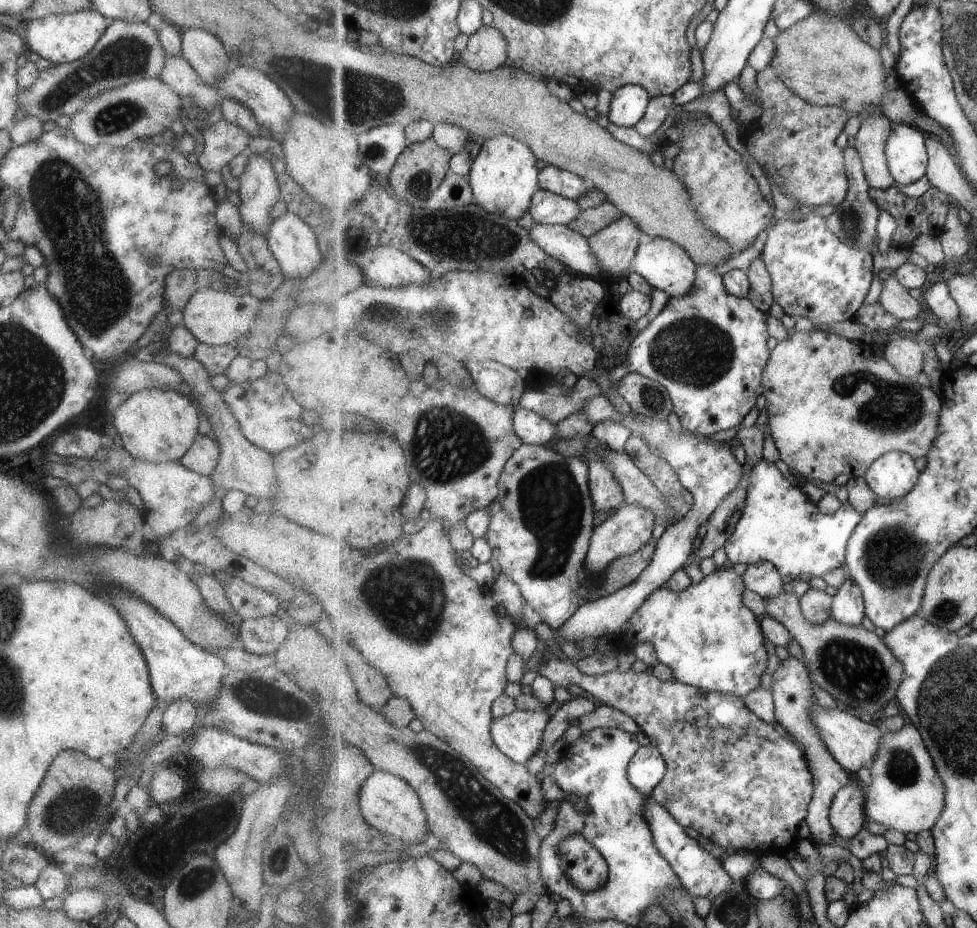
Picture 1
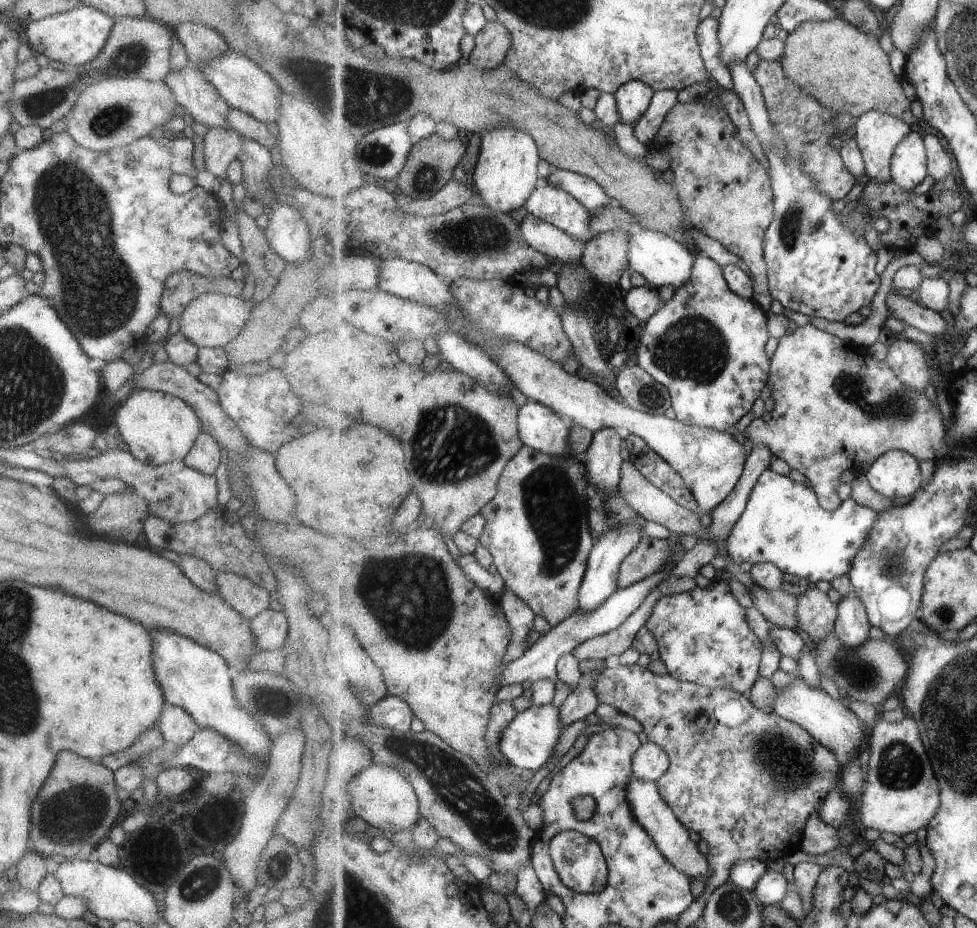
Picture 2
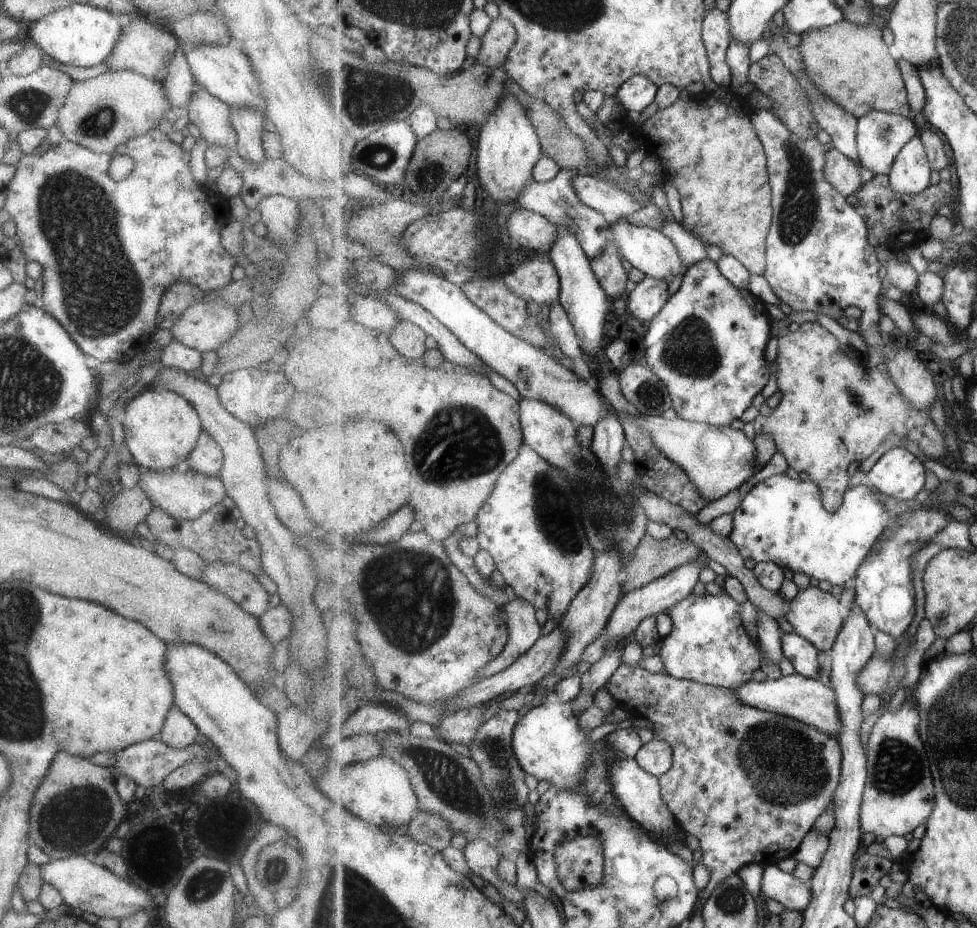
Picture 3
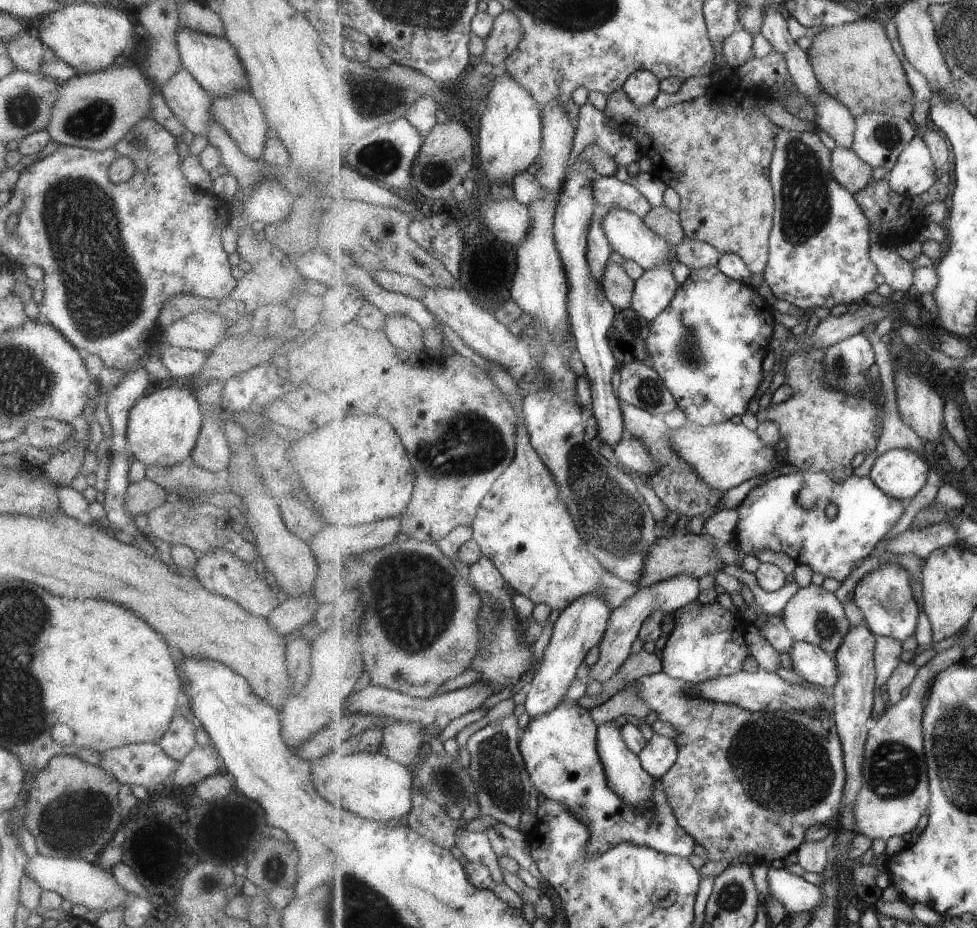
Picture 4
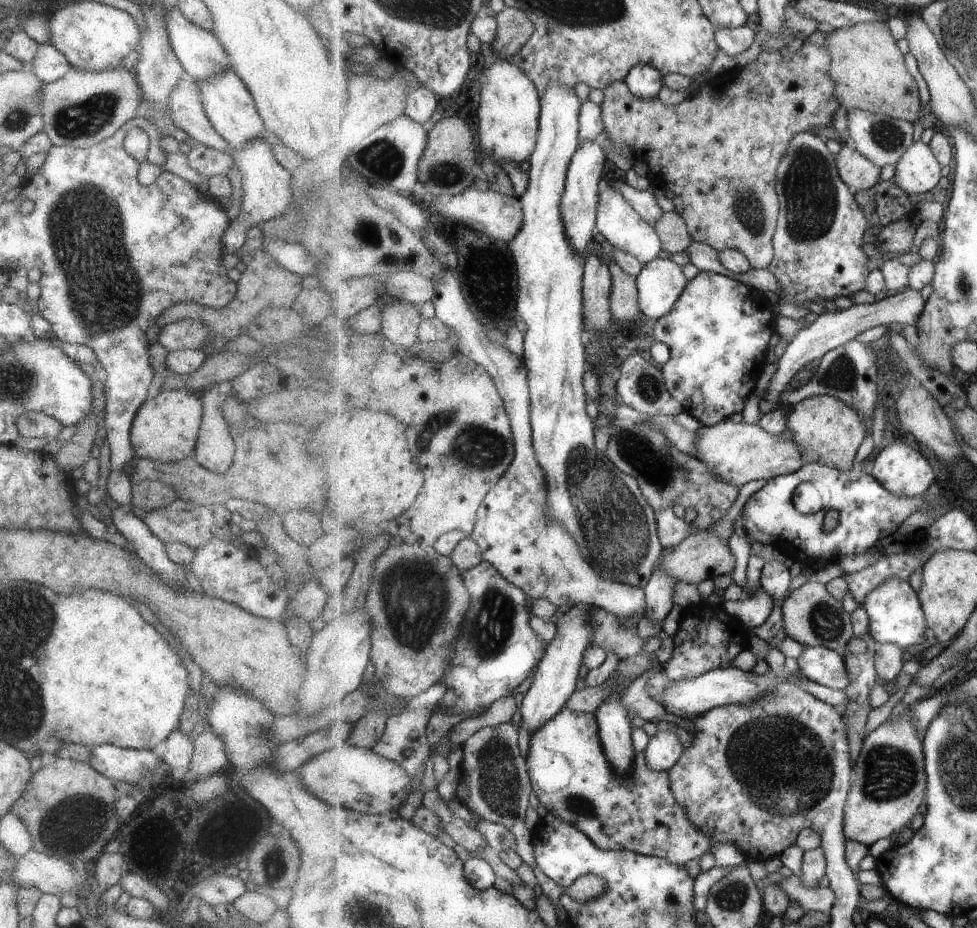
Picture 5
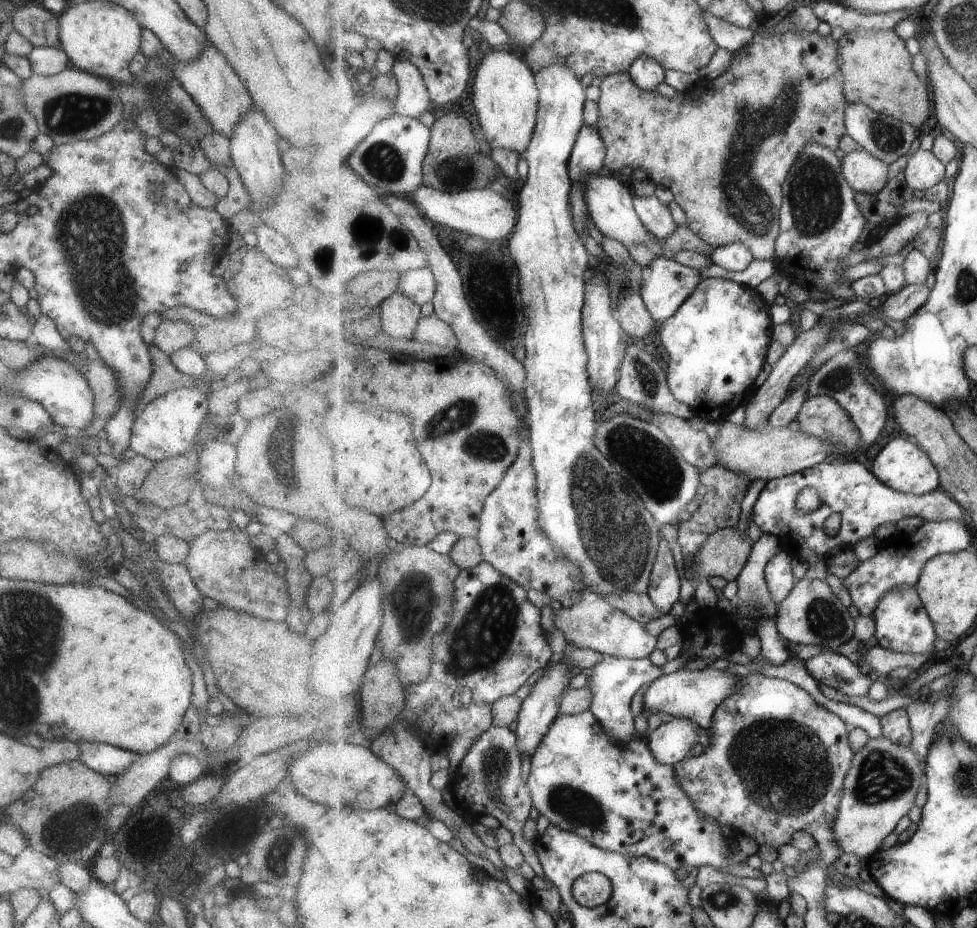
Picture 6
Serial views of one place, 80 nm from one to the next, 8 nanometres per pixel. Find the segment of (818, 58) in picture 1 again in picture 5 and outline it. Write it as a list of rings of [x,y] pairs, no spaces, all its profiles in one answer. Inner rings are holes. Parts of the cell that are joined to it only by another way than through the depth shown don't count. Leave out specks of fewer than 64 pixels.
[[[867,22],[853,28],[835,30],[826,36],[824,46],[829,48],[833,62],[827,74],[835,80],[837,98],[844,109],[870,111],[909,122],[919,120],[921,96],[919,86],[905,66],[905,52],[899,50],[891,36],[888,22]]]

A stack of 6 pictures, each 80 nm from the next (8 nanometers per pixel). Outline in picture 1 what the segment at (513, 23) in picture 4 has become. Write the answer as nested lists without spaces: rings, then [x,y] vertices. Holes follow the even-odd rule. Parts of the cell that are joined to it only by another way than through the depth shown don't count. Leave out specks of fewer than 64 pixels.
[[[482,26],[469,36],[459,62],[474,71],[492,71],[508,62],[508,42],[500,30]]]

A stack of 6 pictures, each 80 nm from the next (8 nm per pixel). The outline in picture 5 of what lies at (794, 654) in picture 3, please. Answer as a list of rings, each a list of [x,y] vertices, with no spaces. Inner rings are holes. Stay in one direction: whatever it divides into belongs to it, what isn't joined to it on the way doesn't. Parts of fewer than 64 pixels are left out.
[[[804,646],[797,663],[809,681],[822,686],[846,691],[851,682],[841,651],[831,651],[823,646]]]

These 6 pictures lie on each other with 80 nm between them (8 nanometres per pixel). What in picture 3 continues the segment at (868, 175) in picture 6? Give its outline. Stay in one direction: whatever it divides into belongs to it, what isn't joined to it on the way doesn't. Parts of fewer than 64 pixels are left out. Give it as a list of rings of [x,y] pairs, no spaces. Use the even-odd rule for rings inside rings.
[[[834,147],[827,153],[825,175],[843,196],[855,195],[861,189],[861,162],[853,162]]]

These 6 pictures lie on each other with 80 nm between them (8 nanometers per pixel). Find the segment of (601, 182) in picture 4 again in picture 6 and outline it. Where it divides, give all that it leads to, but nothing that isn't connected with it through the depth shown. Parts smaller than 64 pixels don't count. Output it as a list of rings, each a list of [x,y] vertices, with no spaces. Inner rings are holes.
[[[632,190],[635,210],[642,218],[645,226],[662,241],[676,229],[675,220],[667,205],[661,204],[655,195],[642,197]]]

